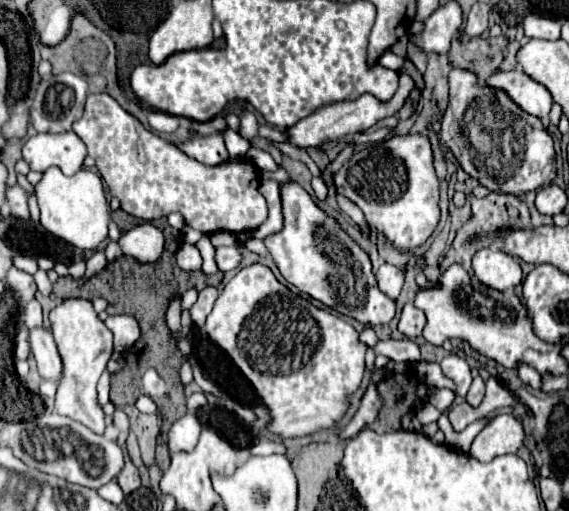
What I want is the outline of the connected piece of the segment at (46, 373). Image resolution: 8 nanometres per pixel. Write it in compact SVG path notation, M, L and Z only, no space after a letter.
M34 328L30 332L30 346L40 376L46 380L58 380L58 376L62 374L62 360L58 356L52 332L46 328Z

